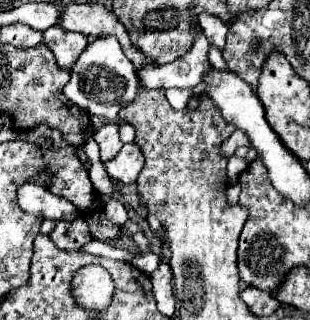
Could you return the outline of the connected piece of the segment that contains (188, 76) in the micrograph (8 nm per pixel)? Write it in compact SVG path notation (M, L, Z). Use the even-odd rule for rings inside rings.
M192 22L192 28L196 32L194 44L186 56L180 56L178 60L154 66L146 64L138 70L138 76L142 78L144 88L194 88L202 82L202 76L208 66L208 38L204 30L198 28L198 24Z

